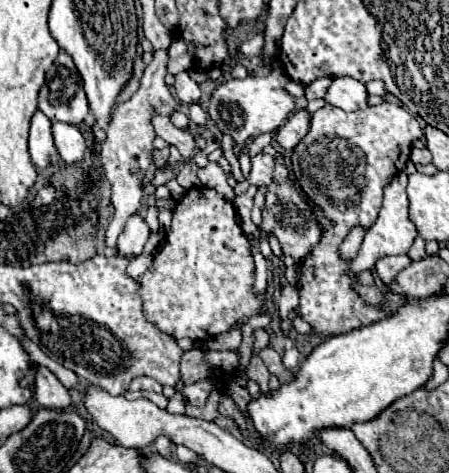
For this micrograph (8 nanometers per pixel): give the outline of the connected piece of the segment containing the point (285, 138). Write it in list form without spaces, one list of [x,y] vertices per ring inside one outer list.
[[[297,109],[285,125],[281,125],[277,129],[277,143],[283,147],[283,149],[293,149],[309,131],[311,127],[311,115],[307,113],[307,109]]]

